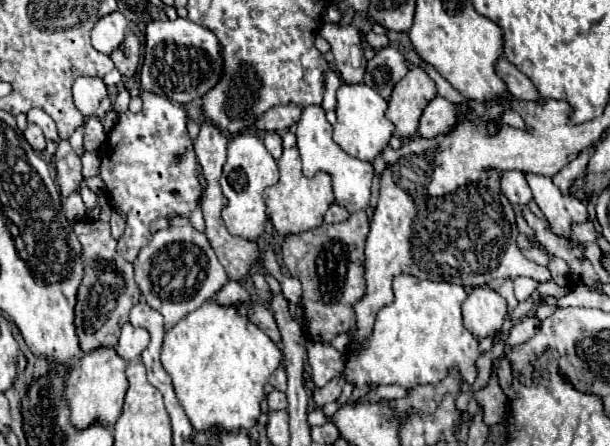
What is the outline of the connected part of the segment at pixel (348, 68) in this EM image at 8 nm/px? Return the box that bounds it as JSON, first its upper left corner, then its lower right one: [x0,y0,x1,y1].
[320,24,366,84]

